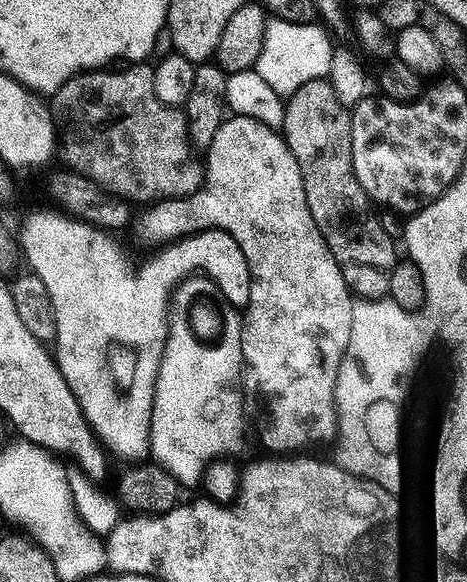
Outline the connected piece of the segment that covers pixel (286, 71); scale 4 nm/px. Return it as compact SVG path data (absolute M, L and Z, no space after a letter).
M272 19L266 25L265 43L254 69L276 93L282 98L288 98L307 82L324 79L328 75L335 48L326 35L328 33L324 27L315 22L297 24Z

